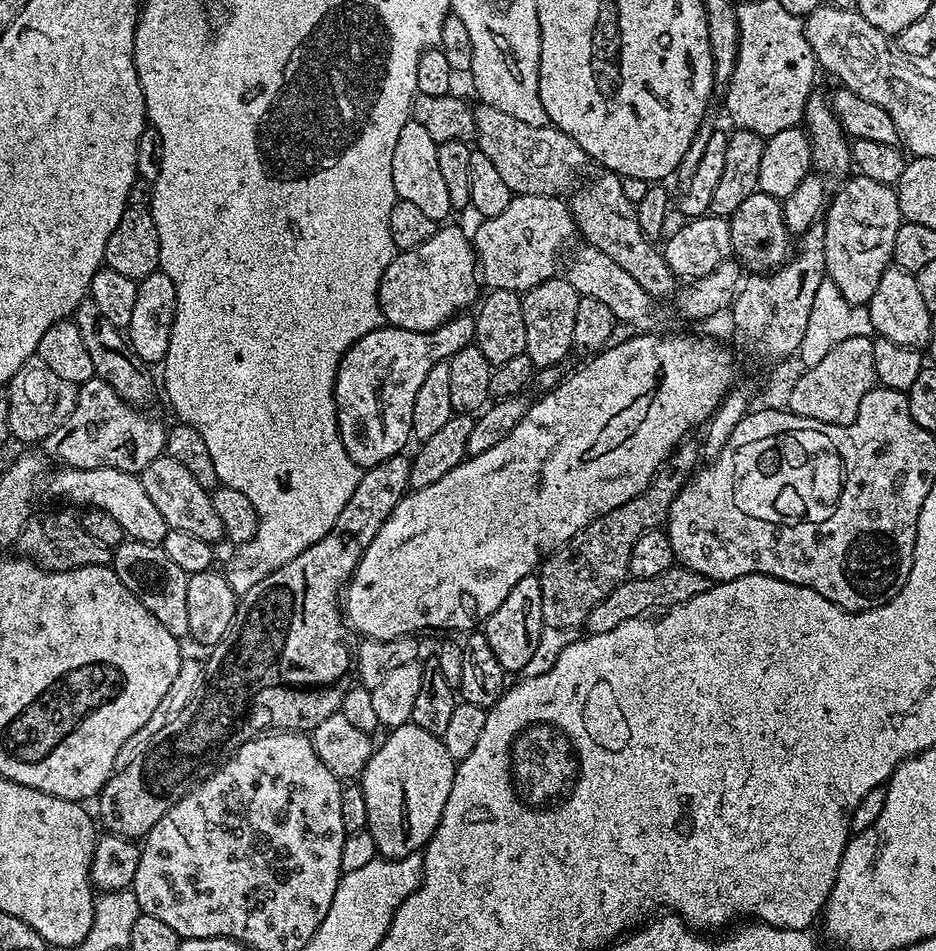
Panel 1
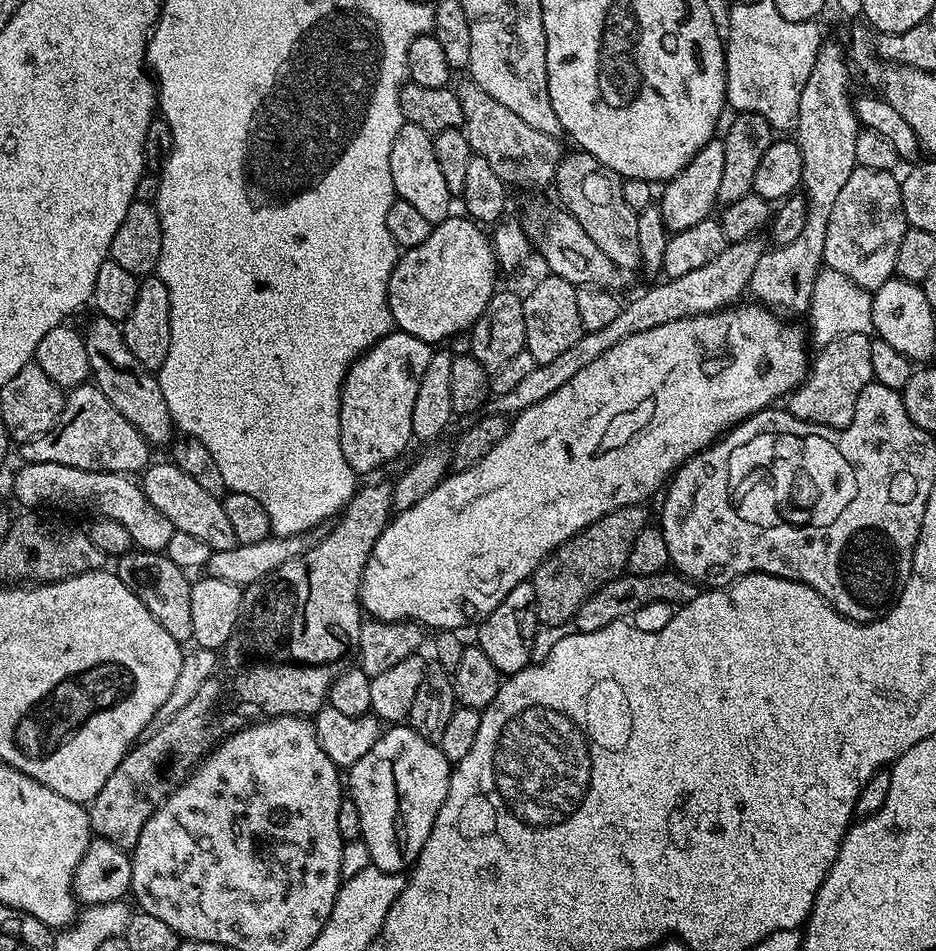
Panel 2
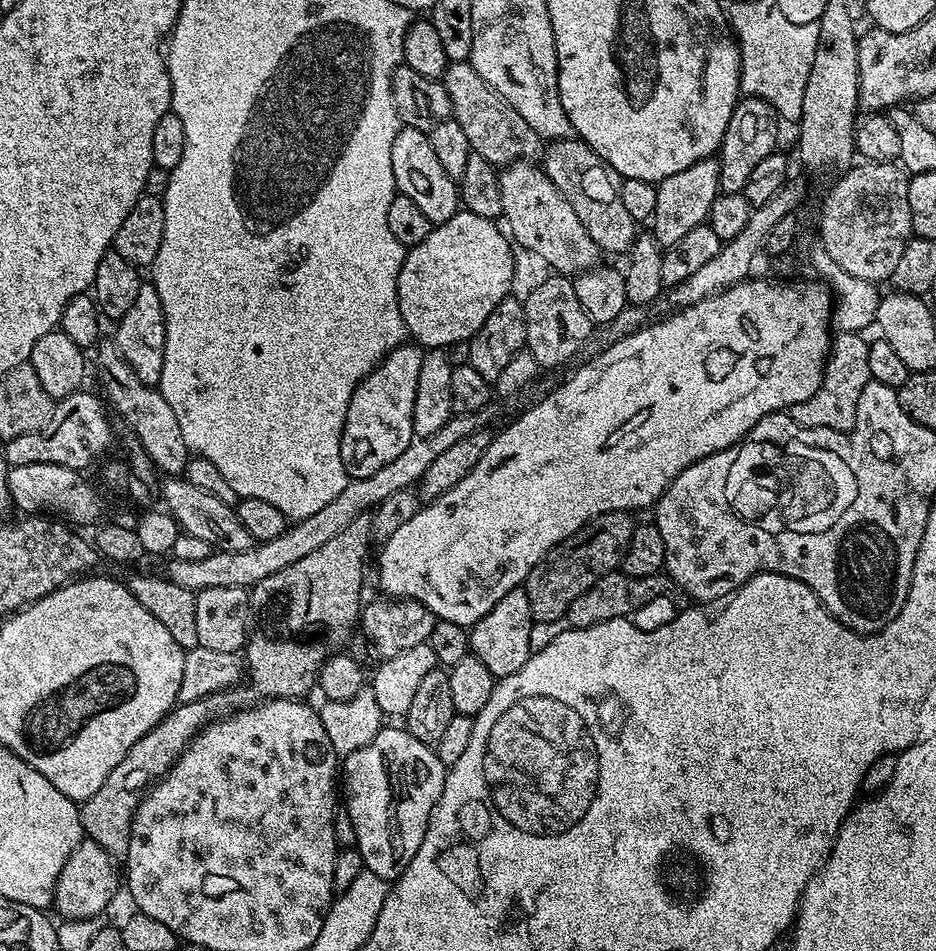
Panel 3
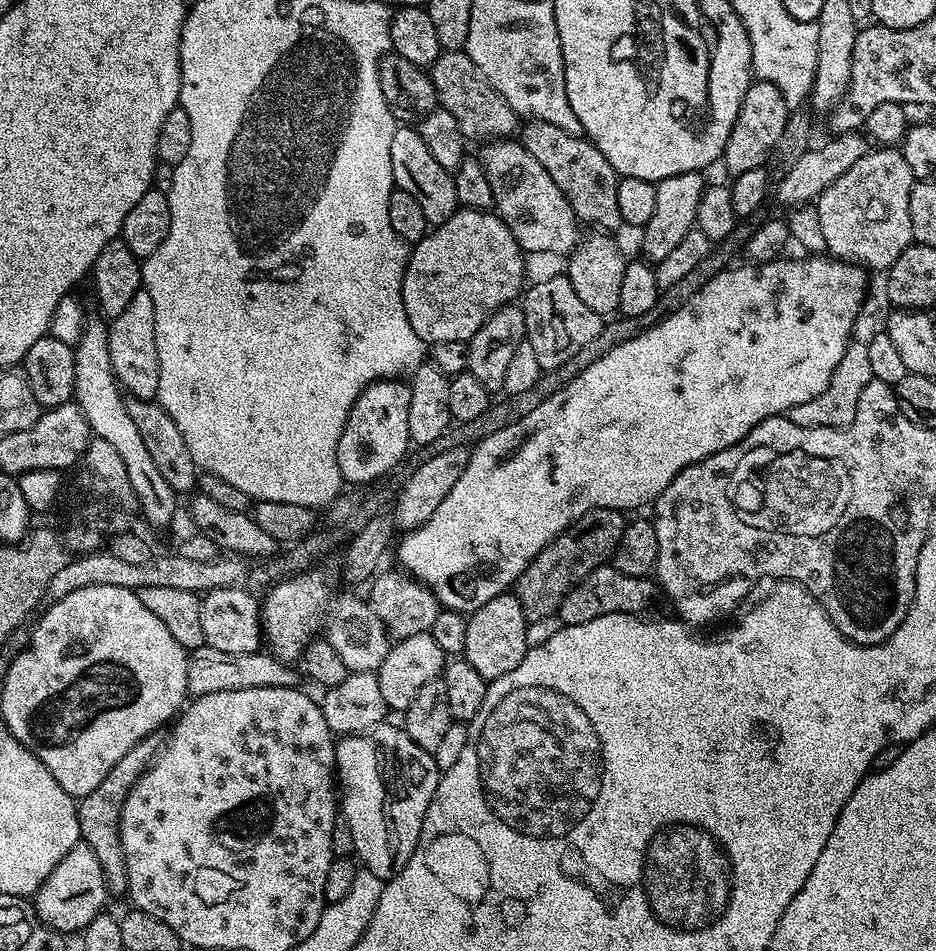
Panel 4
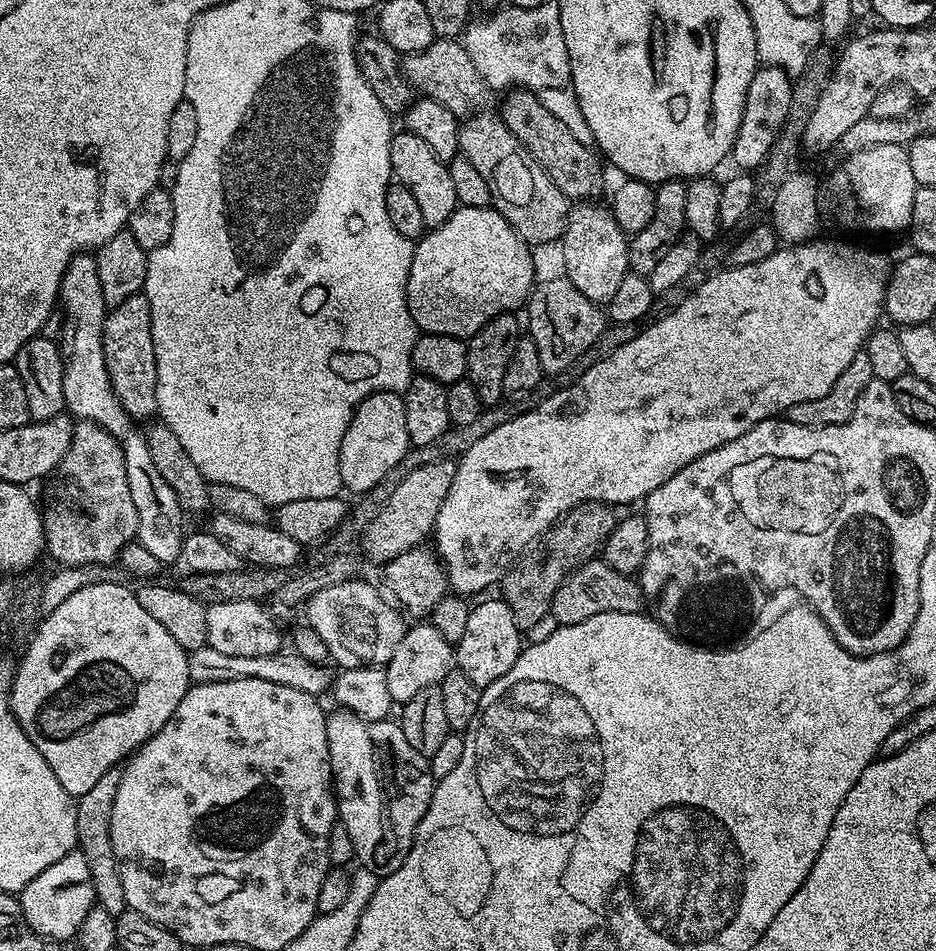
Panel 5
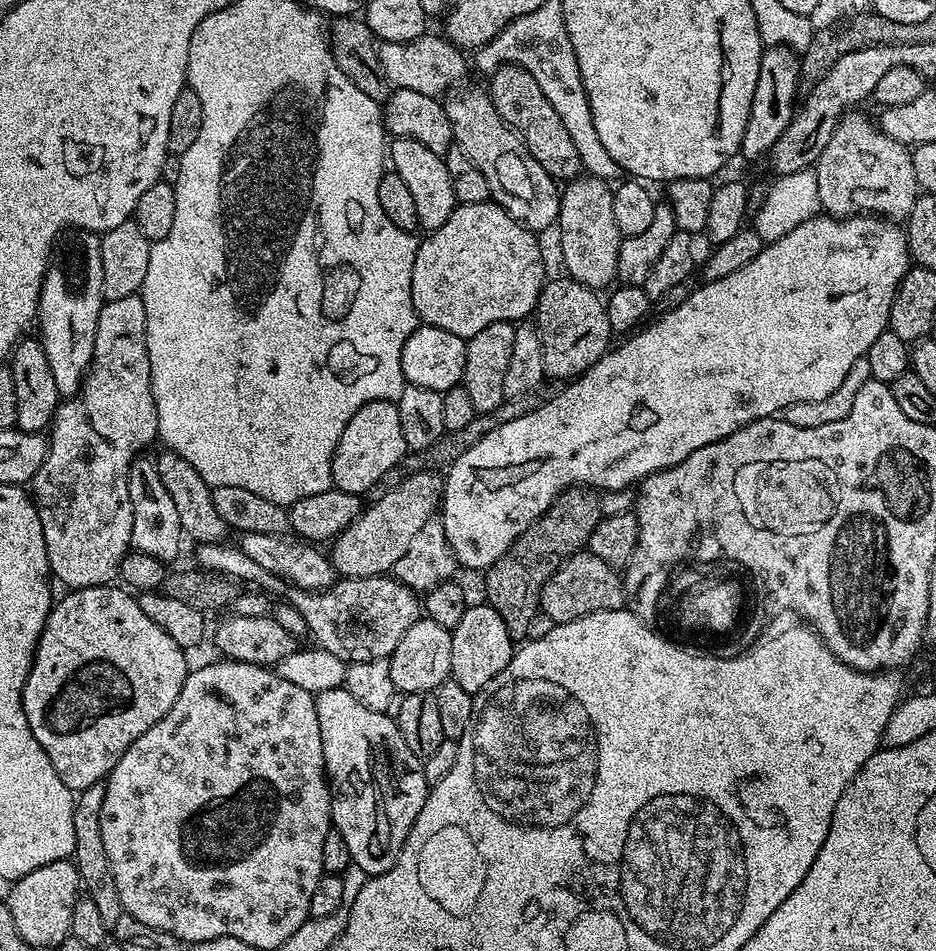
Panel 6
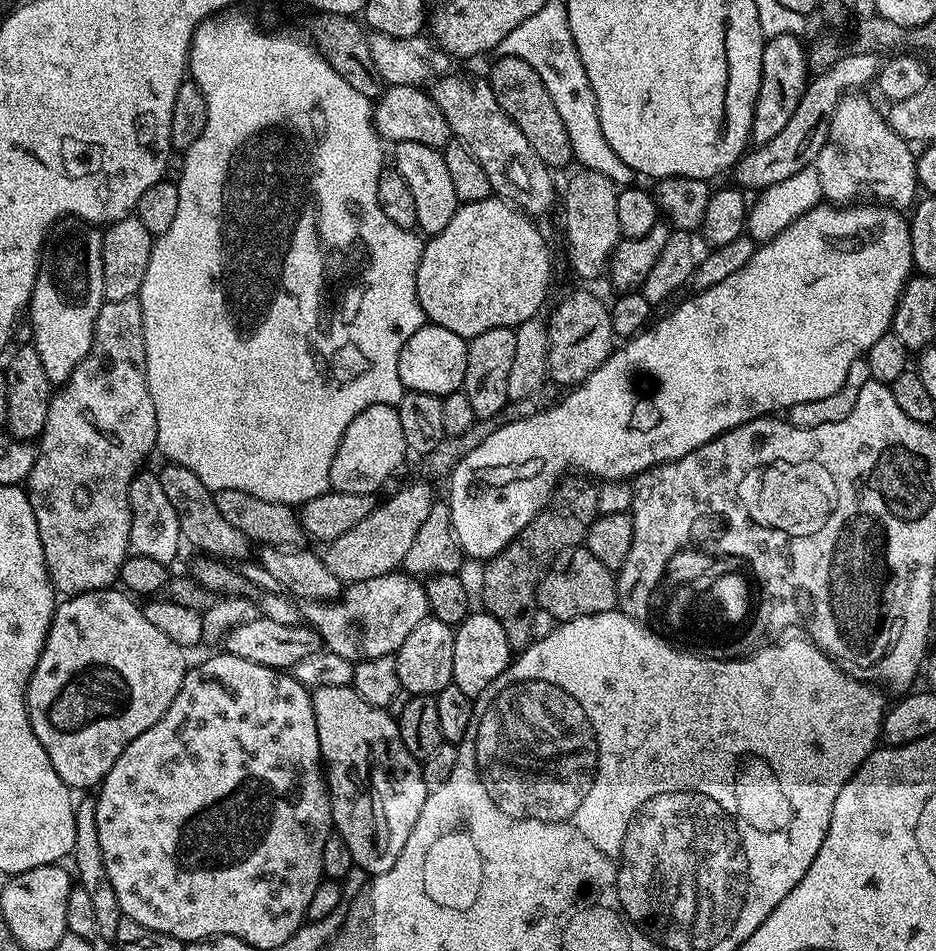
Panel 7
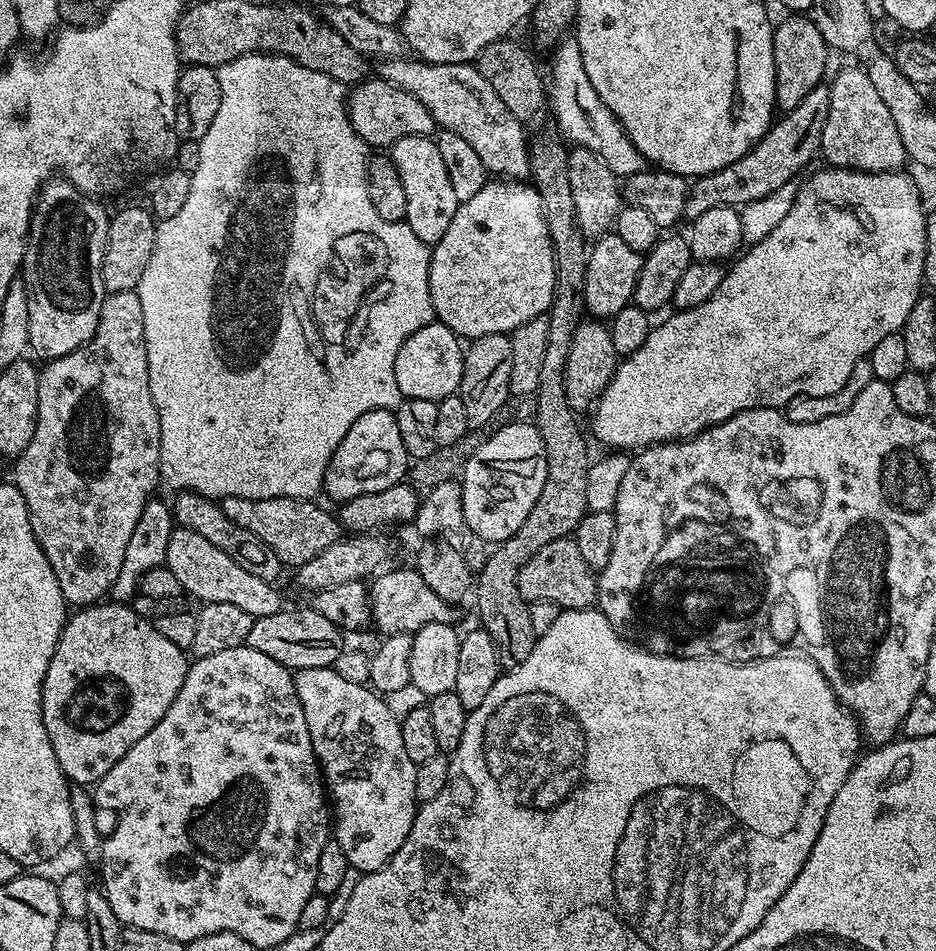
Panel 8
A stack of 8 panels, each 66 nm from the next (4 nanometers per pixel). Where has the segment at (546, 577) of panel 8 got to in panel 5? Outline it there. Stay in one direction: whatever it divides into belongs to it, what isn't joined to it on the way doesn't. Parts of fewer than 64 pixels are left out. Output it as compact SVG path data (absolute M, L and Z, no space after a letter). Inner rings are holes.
M597 558L588 560L558 586L550 615L558 618L560 624L577 624L586 622L586 618L594 618L594 614L640 612L643 604L646 604L646 597L639 583L626 574L618 574L618 570Z

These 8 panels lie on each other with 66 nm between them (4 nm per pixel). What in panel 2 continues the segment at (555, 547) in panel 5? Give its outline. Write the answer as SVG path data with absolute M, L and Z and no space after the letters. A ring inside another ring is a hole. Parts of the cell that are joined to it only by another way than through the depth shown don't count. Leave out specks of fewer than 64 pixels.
M647 507L619 508L606 513L590 526L576 533L542 560L530 577L534 586L536 619L543 626L568 624L576 612L606 582L625 575L634 538L649 527Z

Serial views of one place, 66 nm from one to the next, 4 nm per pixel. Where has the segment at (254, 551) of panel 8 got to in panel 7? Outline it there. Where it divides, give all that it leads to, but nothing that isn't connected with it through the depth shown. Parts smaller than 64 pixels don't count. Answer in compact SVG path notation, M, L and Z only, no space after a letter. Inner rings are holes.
M168 462L163 466L165 468L159 469L158 475L162 490L166 490L166 498L170 498L170 503L174 506L174 514L178 514L181 537L187 543L189 540L194 547L201 548L200 552L209 557L225 562L247 561L250 541L242 534L242 530L238 530L238 526L230 526L230 522L222 518L222 510L218 510L212 489L207 488L194 473L179 464Z

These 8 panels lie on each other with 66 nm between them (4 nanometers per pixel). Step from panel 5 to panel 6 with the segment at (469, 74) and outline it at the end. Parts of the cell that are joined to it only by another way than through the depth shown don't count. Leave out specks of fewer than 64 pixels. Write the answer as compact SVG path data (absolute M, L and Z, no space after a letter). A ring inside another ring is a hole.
M425 34L410 42L383 42L379 49L380 70L393 89L418 90L418 94L440 98L456 86L451 84L458 83L468 72L465 53L440 34Z

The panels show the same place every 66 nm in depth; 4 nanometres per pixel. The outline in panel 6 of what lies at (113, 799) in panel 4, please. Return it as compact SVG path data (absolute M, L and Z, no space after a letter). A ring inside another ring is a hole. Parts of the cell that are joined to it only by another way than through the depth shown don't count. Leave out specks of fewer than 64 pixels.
M103 783L83 789L75 797L74 806L74 850L72 856L83 891L98 905L102 922L112 930L118 918L125 914L122 898L118 898L118 886L114 886L114 878L110 874L110 862L106 858L106 846L102 842L102 800L106 798Z

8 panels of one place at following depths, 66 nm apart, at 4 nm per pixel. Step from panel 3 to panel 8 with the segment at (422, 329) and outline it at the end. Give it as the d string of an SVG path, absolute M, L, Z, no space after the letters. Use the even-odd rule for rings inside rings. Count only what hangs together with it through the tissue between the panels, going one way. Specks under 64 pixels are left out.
M492 178L474 198L460 201L446 234L431 245L428 289L435 319L460 338L510 334L522 322L545 315L552 307L556 285L556 255L540 208L540 196L531 183L516 178Z

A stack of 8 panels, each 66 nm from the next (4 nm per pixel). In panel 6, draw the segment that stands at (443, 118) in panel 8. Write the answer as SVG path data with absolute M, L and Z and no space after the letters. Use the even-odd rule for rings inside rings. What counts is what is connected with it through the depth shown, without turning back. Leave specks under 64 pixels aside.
M483 87L455 92L443 101L446 118L450 118L452 139L455 147L462 149L466 158L482 170L486 182L490 182L492 200L531 232L540 234L543 228L551 224L553 227L560 218L561 189L557 181L536 161L534 154L530 154L528 147L520 141L519 134L504 121L502 114L498 114L492 97Z

